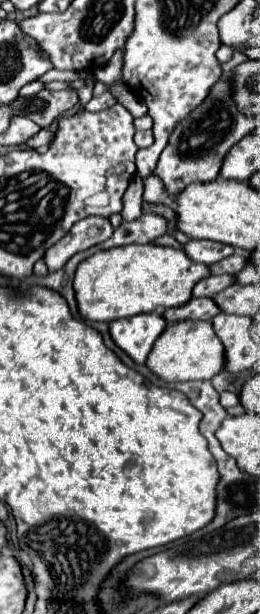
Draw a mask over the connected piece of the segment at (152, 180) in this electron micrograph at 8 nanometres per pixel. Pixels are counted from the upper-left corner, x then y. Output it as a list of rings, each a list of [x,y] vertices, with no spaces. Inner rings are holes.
[[[149,173],[147,179],[143,179],[143,185],[145,185],[145,193],[143,193],[143,199],[149,201],[149,203],[163,203],[163,205],[171,205],[173,203],[173,195],[167,193],[163,181]]]

